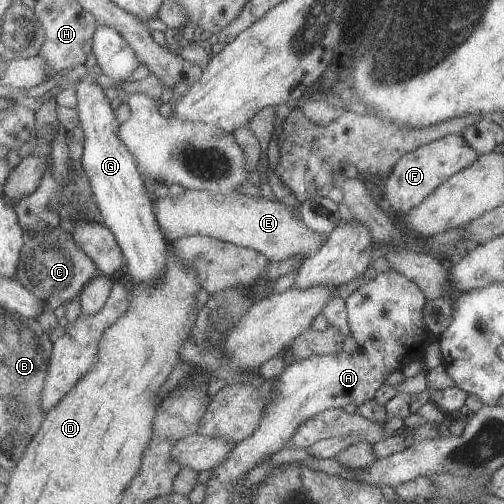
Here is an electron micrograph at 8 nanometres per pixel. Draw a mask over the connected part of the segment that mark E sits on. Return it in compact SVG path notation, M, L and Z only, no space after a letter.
M185 189L177 196L152 196L152 212L163 239L173 241L181 236L202 235L239 247L251 248L263 254L270 262L291 256L312 255L321 247L326 236L317 234L301 222L297 209L286 207L278 201L271 202L260 195L249 197L240 194L216 194L208 191Z

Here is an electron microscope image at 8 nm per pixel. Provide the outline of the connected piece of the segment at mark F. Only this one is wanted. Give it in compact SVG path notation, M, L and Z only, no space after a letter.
M446 135L419 146L396 161L391 173L383 181L384 199L393 208L396 217L401 217L411 210L411 206L417 206L423 198L427 198L441 182L470 166L477 158L477 152L467 146L460 135Z

